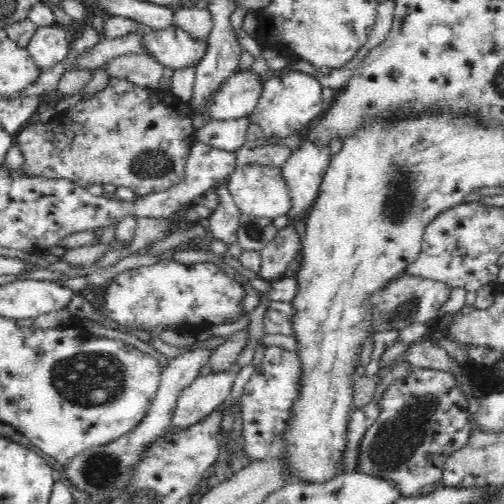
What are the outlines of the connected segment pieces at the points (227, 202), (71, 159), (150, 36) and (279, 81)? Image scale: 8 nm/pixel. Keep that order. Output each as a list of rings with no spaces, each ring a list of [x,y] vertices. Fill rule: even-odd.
[[[224,181],[216,187],[218,193],[218,206],[209,215],[207,230],[212,232],[214,239],[218,239],[226,245],[238,244],[238,226],[241,215],[240,209],[229,193],[228,184]]]
[[[109,77],[107,86],[100,92],[95,93],[91,97],[82,98],[77,104],[74,104],[68,111],[58,114],[49,122],[45,124],[38,124],[32,121],[29,125],[22,128],[22,130],[14,136],[14,143],[24,157],[22,172],[26,173],[28,177],[42,177],[44,179],[63,179],[68,180],[78,187],[86,189],[89,185],[110,184],[115,187],[130,188],[137,196],[144,196],[152,193],[162,192],[180,184],[184,180],[186,174],[186,161],[190,156],[190,150],[194,146],[195,134],[197,129],[193,126],[193,112],[189,104],[184,103],[174,93],[165,93],[164,90],[142,88],[128,79],[118,77]]]
[[[178,25],[159,31],[149,30],[144,34],[141,43],[148,56],[175,71],[198,64],[206,51],[204,39],[190,37]]]
[[[300,71],[280,72],[263,84],[258,106],[249,116],[250,122],[261,128],[266,139],[288,138],[296,133],[305,133],[307,128],[324,112],[322,85],[312,75]]]

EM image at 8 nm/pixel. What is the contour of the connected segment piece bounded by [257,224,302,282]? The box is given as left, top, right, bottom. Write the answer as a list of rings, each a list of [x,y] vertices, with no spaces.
[[[293,224],[286,225],[279,230],[275,238],[259,251],[261,267],[258,277],[271,281],[284,276],[292,259],[297,256],[301,247],[300,236]]]

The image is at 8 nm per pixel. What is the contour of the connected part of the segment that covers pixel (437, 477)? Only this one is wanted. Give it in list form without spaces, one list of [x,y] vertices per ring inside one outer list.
[[[412,367],[404,379],[392,381],[378,406],[378,418],[358,446],[358,468],[392,481],[402,497],[419,497],[424,486],[443,480],[446,460],[466,446],[472,431],[468,422],[469,401],[458,387],[454,374]]]

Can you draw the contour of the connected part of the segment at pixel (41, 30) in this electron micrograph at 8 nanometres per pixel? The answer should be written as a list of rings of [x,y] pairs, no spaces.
[[[54,24],[39,27],[26,47],[40,69],[52,68],[66,58],[70,39],[70,30]]]

